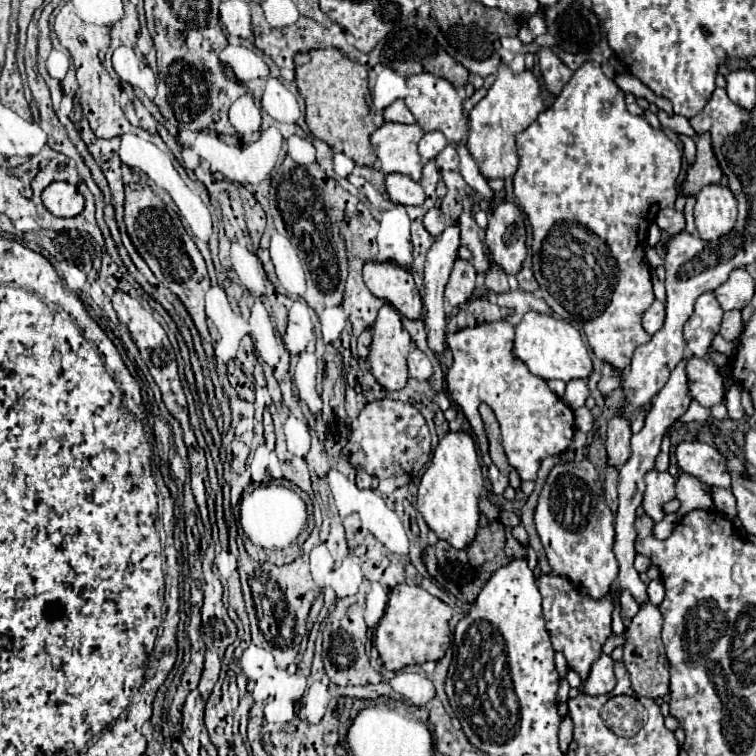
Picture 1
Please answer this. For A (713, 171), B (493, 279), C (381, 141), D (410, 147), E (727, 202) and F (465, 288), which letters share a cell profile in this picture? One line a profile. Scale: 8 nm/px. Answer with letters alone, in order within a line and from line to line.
A
B
C D
E
F

